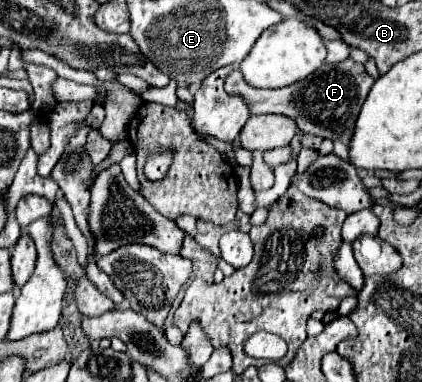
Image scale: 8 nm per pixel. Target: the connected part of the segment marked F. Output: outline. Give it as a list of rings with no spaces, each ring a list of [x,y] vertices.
[[[346,59],[342,63],[324,63],[314,75],[308,75],[306,79],[282,87],[282,89],[256,89],[250,87],[244,79],[240,69],[234,69],[232,75],[226,79],[226,93],[228,95],[242,95],[250,107],[250,115],[284,115],[288,119],[294,119],[300,131],[322,135],[332,141],[350,143],[352,131],[354,131],[354,119],[358,117],[358,111],[372,87],[374,79],[366,73],[364,65]]]

